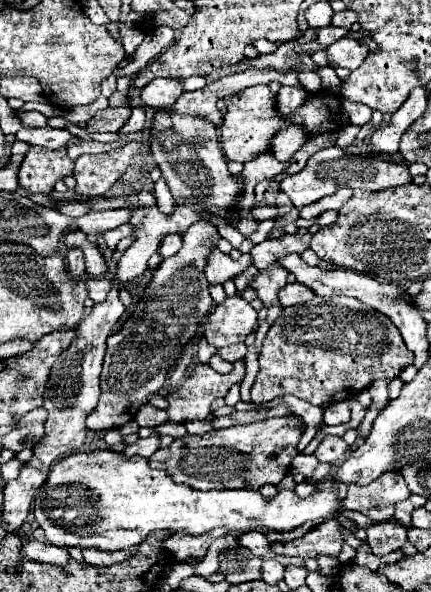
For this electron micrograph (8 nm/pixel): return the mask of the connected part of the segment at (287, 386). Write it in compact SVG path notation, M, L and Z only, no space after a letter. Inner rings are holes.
M315 296L303 306L283 310L281 316L271 324L261 344L259 372L251 386L251 400L255 404L263 404L273 398L293 394L313 406L327 406L337 400L355 398L359 392L369 388L373 380L399 376L399 372L409 364L413 364L413 352L405 346L397 326L385 314L379 314L371 306L365 306L349 296ZM365 350L375 350L375 354L369 356Z

